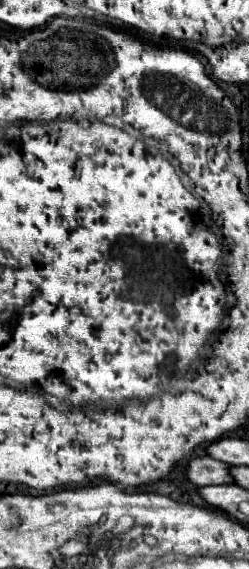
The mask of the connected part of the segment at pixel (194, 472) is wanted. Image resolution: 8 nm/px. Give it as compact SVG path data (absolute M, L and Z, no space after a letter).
M198 456L188 460L186 464L186 478L196 486L210 486L210 484L232 484L232 476L228 472L228 464L216 462L208 456Z

